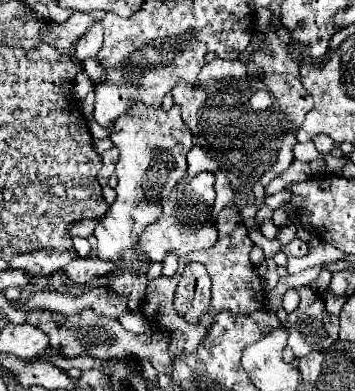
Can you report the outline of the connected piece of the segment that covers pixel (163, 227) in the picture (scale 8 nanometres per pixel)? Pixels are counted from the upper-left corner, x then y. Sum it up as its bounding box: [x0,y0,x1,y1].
[135,172,217,262]

